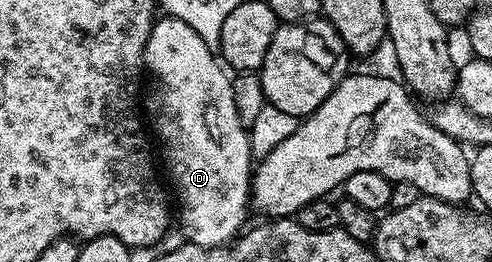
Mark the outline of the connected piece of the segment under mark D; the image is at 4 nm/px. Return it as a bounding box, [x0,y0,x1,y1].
[143,16,253,246]

